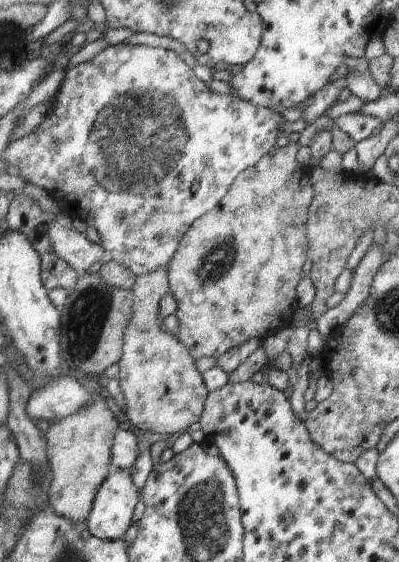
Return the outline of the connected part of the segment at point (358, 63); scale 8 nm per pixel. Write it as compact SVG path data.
M365 57L350 63L344 78L347 80L347 89L350 94L363 103L376 101L378 96L381 96L381 89L369 74L368 60Z

